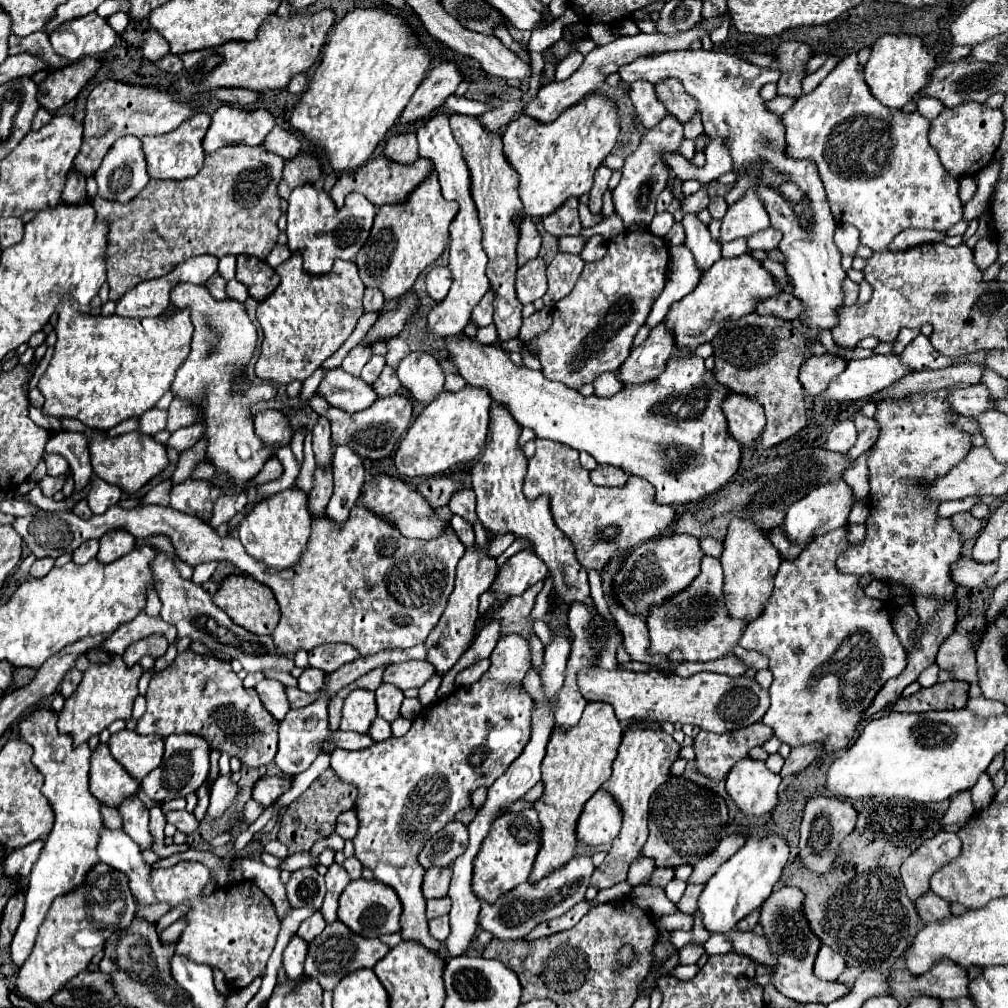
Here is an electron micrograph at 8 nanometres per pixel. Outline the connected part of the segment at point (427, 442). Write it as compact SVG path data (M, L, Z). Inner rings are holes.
M467 385L459 393L443 391L433 403L423 409L423 413L413 421L407 435L399 443L395 455L397 471L409 479L431 477L437 473L449 473L459 465L475 461L487 443L489 407L491 397L485 389Z

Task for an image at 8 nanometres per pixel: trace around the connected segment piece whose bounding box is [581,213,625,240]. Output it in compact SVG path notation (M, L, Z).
M613 213L613 215L607 217L607 219L604 219L599 224L589 228L583 228L581 235L583 235L583 237L601 235L605 240L611 240L613 237L624 232L624 230L625 228L621 218Z

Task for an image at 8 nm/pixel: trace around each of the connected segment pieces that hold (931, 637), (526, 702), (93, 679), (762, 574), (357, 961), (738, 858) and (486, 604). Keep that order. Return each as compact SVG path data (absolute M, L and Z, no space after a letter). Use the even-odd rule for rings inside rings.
M919 597L915 605L917 605L915 609L917 609L917 615L919 615L919 625L917 625L917 629L915 629L913 647L911 647L911 651L909 651L909 655L907 655L907 667L903 669L901 675L897 675L895 679L889 679L889 681L885 683L885 687L879 691L879 695L875 697L875 701L871 703L871 707L863 713L865 717L871 717L871 715L875 715L877 711L881 711L885 705L895 703L895 701L901 697L901 691L903 691L907 685L911 685L913 681L917 681L917 677L919 677L919 673L921 673L923 669L927 669L929 665L935 663L935 655L937 655L941 643L955 631L957 615L955 615L955 603L953 603L953 601L949 601L949 603L939 603L939 601L933 599L933 597L931 597L931 599L929 599L929 597Z
M507 635L497 643L489 661L491 665L479 681L459 687L437 705L423 709L405 737L391 737L361 751L335 749L331 755L331 767L339 779L359 789L355 857L375 873L377 881L397 893L403 905L401 937L423 943L443 959L447 959L443 943L433 939L427 929L421 893L425 871L417 863L417 853L457 811L471 805L471 793L477 787L491 787L505 773L531 735L533 699L523 689L523 679L531 669L529 643L519 635Z
M115 655L113 661L107 665L91 665L85 671L77 691L65 701L65 707L57 717L57 727L61 729L63 735L71 735L73 743L79 747L81 743L87 743L89 737L99 735L103 729L107 729L113 721L131 719L133 703L139 695L137 691L139 677L141 667L139 665L133 665L131 669L125 667L121 655Z
M733 519L725 539L721 565L725 571L725 599L729 615L751 623L757 619L757 615L761 615L769 595L773 593L773 579L781 565L777 549L767 539L767 533L757 529L757 525L745 519Z
M335 921L327 925L325 931L317 939L313 939L313 943L309 943L309 953L305 959L305 975L317 979L323 989L333 989L345 975L357 969L375 967L375 963L381 961L387 953L389 953L389 947L379 939L363 939L355 933L351 939L351 929L345 927L341 921Z
M769 835L765 839L749 839L719 871L705 883L699 895L699 913L703 919L703 927L709 933L729 933L735 925L759 909L761 903L771 895L773 885L781 877L781 869L789 859L789 847L785 839L777 835Z
M521 551L513 555L507 565L499 571L491 591L483 593L479 599L479 613L483 615L493 603L501 603L509 595L521 595L527 587L543 581L547 577L547 567L531 551Z

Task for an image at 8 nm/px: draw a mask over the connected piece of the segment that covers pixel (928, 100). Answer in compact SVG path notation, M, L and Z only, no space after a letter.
M921 97L919 99L919 113L925 115L927 119L935 119L943 109L943 103L933 99L933 97Z

